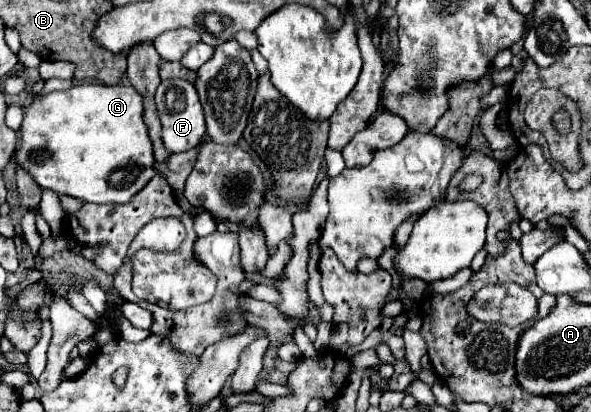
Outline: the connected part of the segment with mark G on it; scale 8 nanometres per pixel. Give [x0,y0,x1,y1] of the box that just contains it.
[16,84,158,204]

